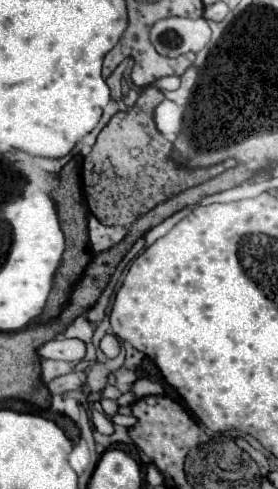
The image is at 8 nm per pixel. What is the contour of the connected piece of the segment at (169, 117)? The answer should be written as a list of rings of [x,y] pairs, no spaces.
[[[163,101],[157,109],[155,109],[155,123],[157,129],[165,135],[165,139],[169,139],[171,143],[177,139],[177,133],[181,131],[181,121],[183,121],[183,109],[177,107],[173,101]]]

